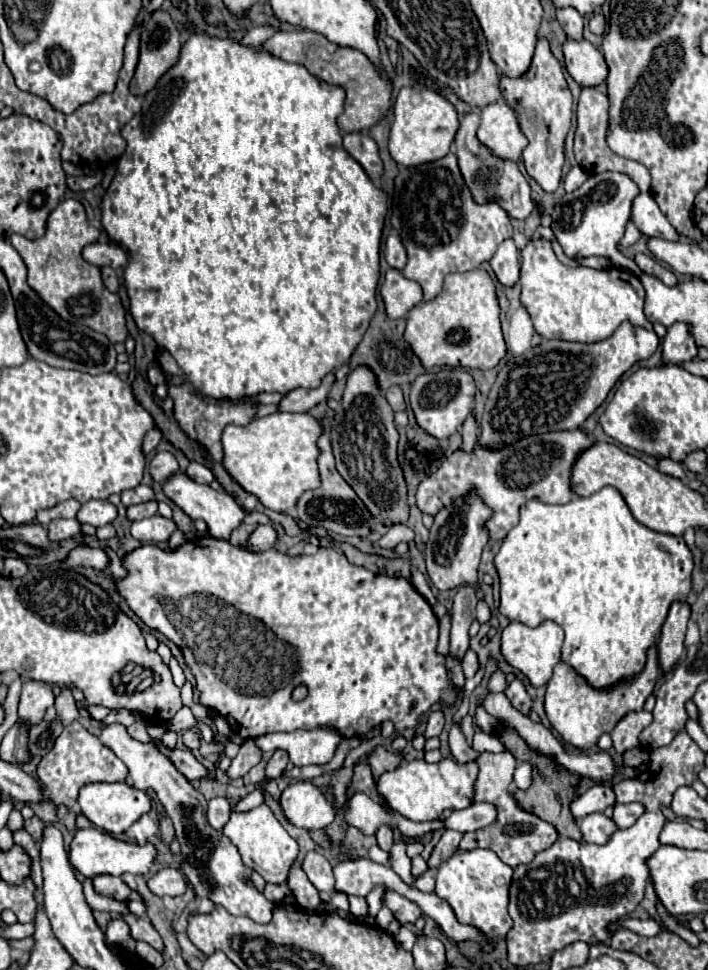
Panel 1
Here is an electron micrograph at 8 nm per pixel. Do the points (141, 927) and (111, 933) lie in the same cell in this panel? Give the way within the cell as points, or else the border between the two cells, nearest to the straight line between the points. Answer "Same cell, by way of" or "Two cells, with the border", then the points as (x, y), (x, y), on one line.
Two cells, with the border (122, 917), (123, 920), (125, 920), (125, 922), (127, 922), (127, 924), (129, 925), (130, 933), (132, 934), (131, 942)

